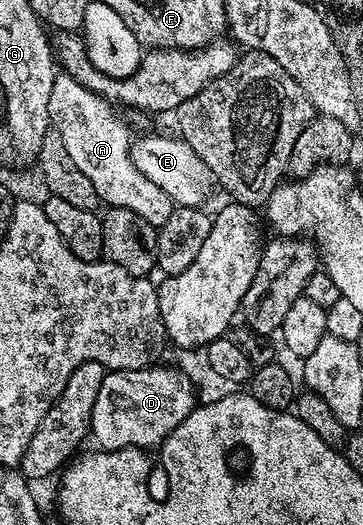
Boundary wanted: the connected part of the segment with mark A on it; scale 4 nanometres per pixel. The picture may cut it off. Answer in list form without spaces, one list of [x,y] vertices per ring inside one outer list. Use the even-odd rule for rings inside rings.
[[[58,73],[55,84],[51,84],[51,104],[47,104],[47,112],[52,129],[63,136],[63,144],[67,144],[71,160],[75,160],[83,176],[95,184],[95,192],[102,203],[106,207],[131,208],[131,212],[139,212],[143,220],[160,228],[171,216],[175,203],[171,196],[167,196],[167,192],[163,192],[163,188],[151,184],[151,180],[147,180],[147,176],[135,168],[129,130],[124,120],[112,114],[108,108],[106,99],[85,90],[83,84],[79,84],[79,80],[69,74]]]

